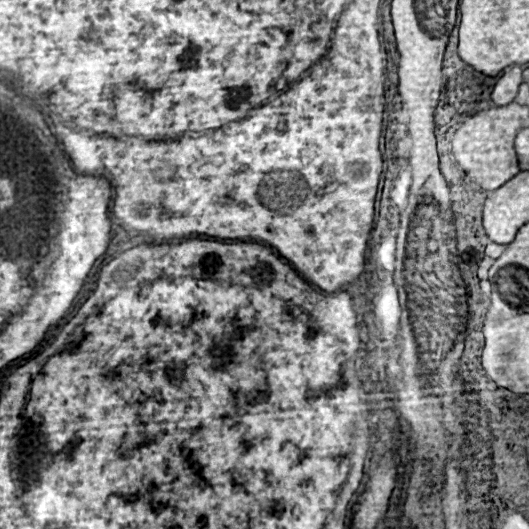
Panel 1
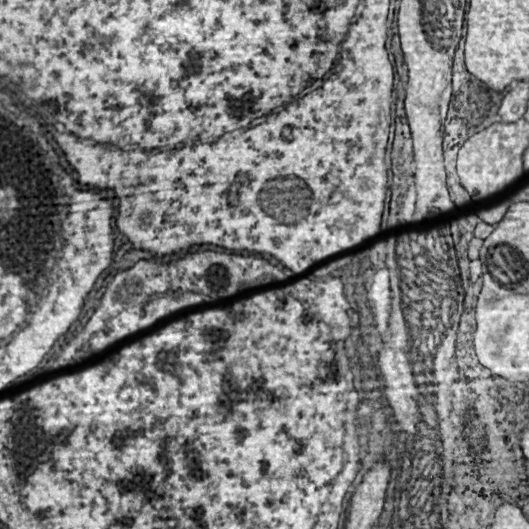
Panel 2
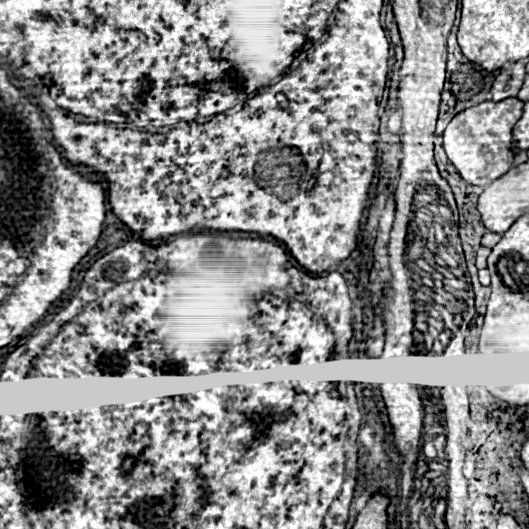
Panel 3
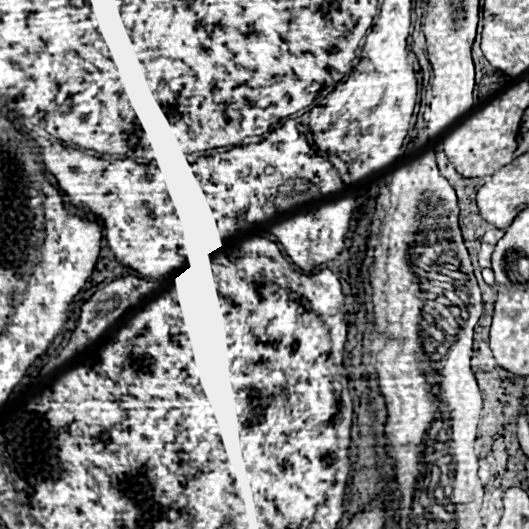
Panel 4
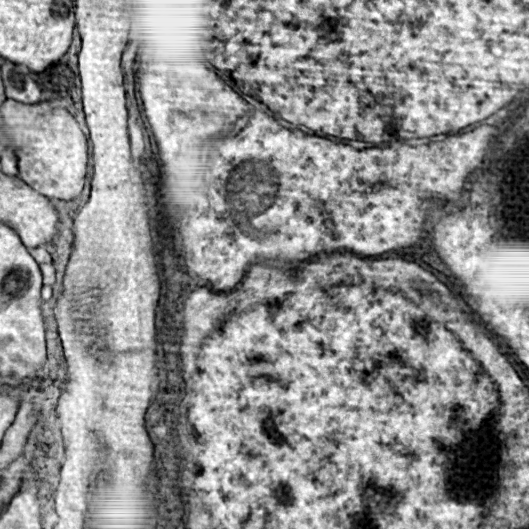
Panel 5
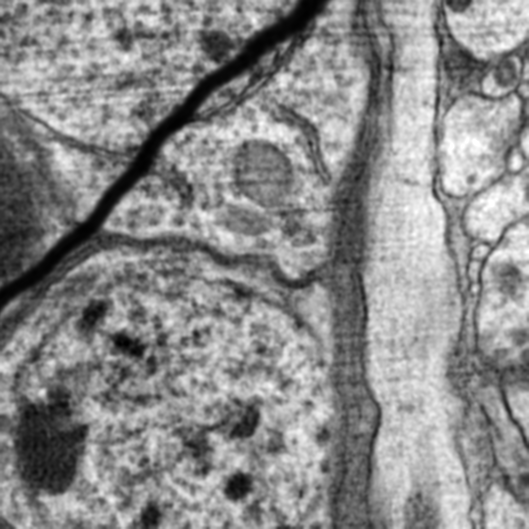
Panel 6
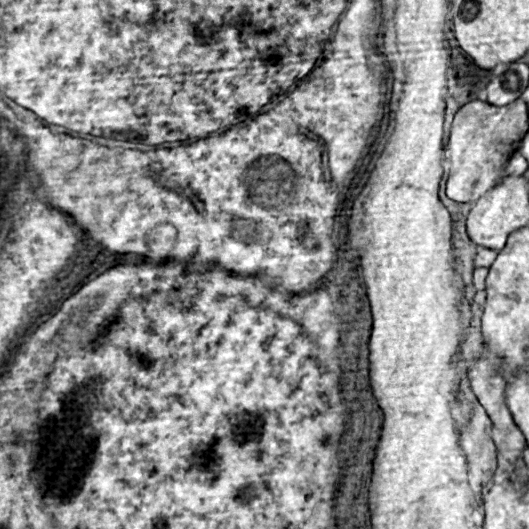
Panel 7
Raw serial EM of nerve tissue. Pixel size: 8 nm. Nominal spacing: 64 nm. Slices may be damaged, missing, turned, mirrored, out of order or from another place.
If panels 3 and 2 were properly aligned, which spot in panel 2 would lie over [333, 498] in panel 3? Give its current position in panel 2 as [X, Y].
[329, 486]

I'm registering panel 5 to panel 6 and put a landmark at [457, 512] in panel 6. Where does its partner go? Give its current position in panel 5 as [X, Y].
[69, 515]

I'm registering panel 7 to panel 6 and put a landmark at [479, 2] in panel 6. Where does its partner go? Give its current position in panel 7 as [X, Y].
[488, 12]

